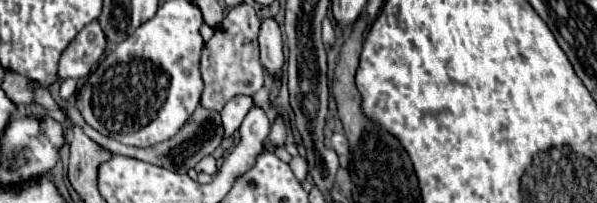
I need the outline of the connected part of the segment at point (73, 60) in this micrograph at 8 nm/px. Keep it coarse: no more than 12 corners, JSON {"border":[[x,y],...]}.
{"border":[[89,22],[63,50],[57,78],[81,80],[105,52],[105,34]]}

